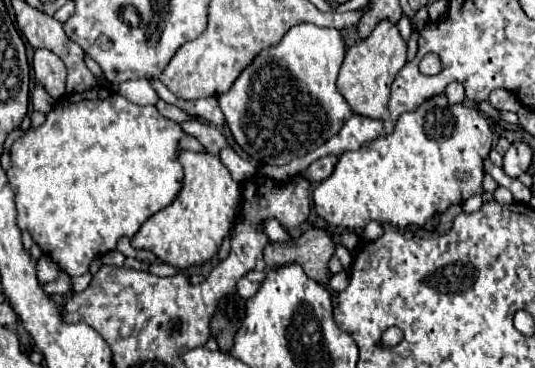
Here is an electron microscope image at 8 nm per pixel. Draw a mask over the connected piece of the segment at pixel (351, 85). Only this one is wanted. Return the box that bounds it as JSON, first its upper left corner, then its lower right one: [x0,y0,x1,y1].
[337,20,407,120]

